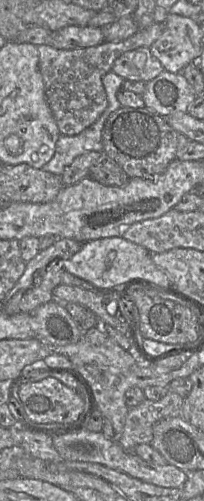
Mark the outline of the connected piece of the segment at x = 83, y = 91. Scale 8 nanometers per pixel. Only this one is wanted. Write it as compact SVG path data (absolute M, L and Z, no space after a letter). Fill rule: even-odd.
M153 22L133 36L119 42L103 42L95 47L60 50L50 45L38 46L39 70L43 77L47 103L61 135L75 136L96 122L108 106L103 77L117 58L128 51L150 46L160 37L165 23Z

